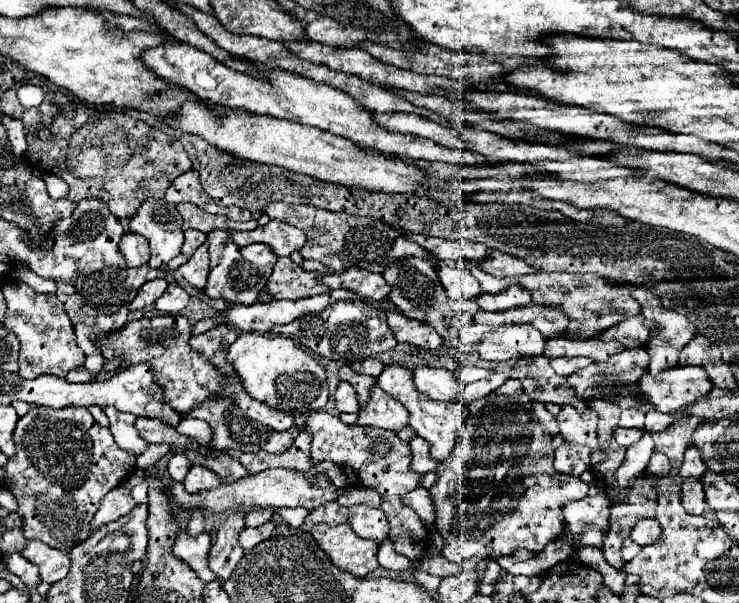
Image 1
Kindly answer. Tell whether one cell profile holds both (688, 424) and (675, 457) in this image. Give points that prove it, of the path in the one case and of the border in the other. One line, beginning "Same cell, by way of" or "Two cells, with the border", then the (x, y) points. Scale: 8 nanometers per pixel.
Same cell, by way of (679, 441)

